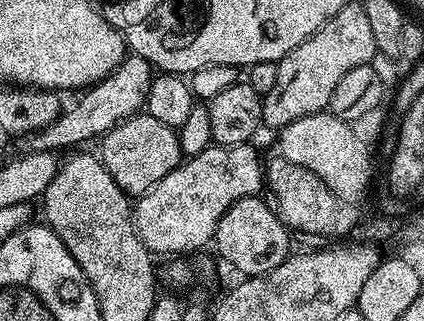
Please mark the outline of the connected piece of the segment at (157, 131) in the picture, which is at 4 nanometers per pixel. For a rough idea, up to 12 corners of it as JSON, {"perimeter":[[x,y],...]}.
{"perimeter":[[140,113],[97,154],[138,197],[183,162],[176,128]]}

